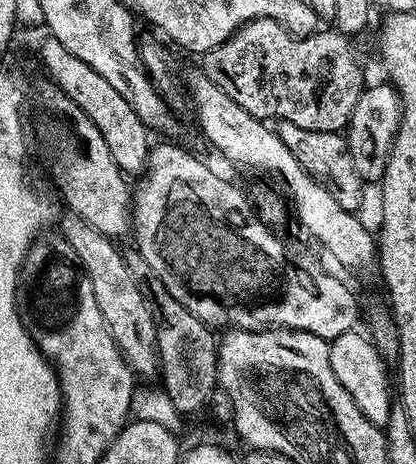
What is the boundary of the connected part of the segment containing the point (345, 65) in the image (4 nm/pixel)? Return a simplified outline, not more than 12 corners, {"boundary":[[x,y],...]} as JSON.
{"boundary":[[246,22],[198,65],[265,123],[347,130],[353,38]]}

